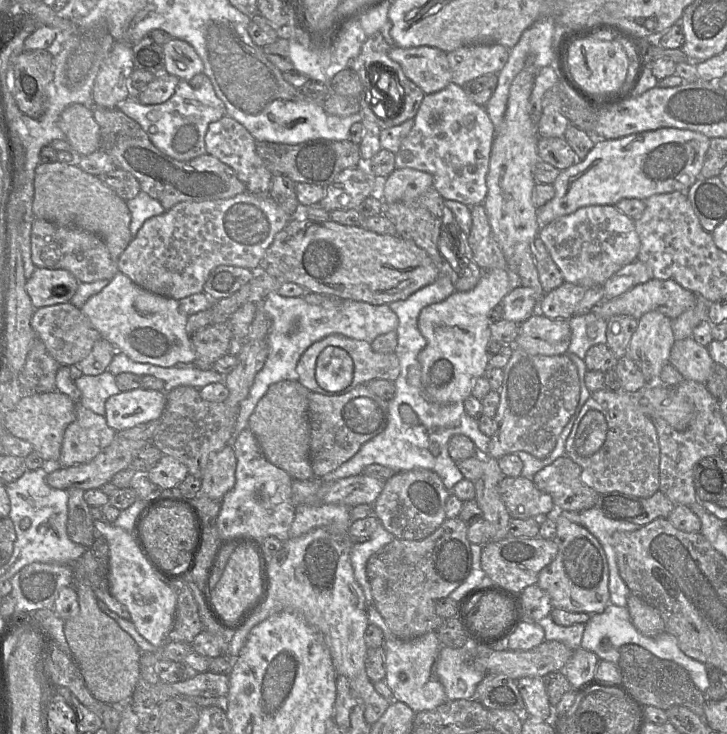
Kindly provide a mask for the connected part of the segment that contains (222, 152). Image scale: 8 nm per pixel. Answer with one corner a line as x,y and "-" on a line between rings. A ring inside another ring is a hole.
228,115
210,123
205,135
205,147
208,154
234,170
239,180
246,186
246,192
269,195
272,174
257,154
255,138
242,124

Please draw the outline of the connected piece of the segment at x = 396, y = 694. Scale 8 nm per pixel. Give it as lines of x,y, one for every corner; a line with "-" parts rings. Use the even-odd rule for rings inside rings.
436,631
421,637
400,640
384,638
384,681
391,689
392,699
408,705
415,713
430,711
448,701
444,687
436,673
436,661
442,645

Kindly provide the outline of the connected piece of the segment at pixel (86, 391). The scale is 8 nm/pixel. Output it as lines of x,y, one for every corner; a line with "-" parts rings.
108,371
96,376
83,374
73,383
81,391
81,398
76,403
104,417
106,400
121,392
116,385
115,375

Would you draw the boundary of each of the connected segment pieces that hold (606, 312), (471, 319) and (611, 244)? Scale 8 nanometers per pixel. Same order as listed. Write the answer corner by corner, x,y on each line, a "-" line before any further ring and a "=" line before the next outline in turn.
653,278
648,282
636,285
613,299
603,300
593,311
605,321
617,315
628,315
638,320
650,311
657,311
670,319
675,319
685,311
692,309
696,300
697,295
695,293
683,288
677,282
=
509,269
483,271
477,285
465,292
455,291
447,299
424,307
418,328
427,344
419,353
421,380
426,395
439,404
464,402
472,395
474,382
489,366
487,344
491,340
489,312
515,285
=
612,205
584,206
571,214
558,217
541,226
538,238
544,243
564,281
585,288
603,286
617,271
637,260
641,247
634,220

